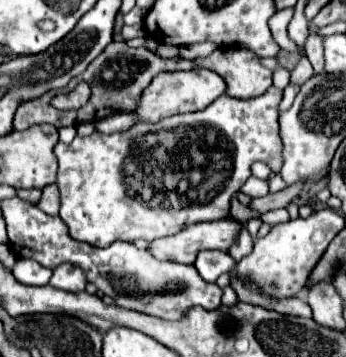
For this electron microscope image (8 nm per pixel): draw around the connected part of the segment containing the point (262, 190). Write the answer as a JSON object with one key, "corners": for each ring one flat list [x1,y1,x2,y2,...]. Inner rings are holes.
{"corners":[[250,176,250,180,240,188,240,192,248,194,252,200,260,198,260,196,266,196,268,194,268,180,258,180,258,178]]}

